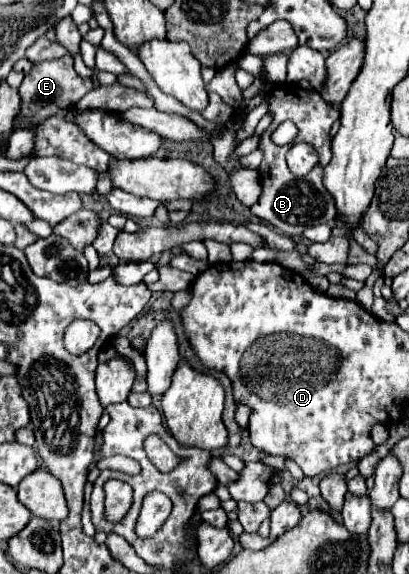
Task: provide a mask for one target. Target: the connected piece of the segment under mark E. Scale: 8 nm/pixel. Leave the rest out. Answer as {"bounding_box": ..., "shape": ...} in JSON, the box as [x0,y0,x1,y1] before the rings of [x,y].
{"bounding_box":[19,55,93,123],"shape":[[[65,55],[55,61],[35,63],[19,87],[19,93],[23,99],[21,115],[23,115],[23,119],[29,119],[29,123],[33,123],[33,119],[43,121],[49,115],[53,115],[57,109],[67,109],[69,103],[77,103],[91,89],[93,89],[93,81],[83,79],[75,73],[73,63],[71,63],[71,55]]]}

